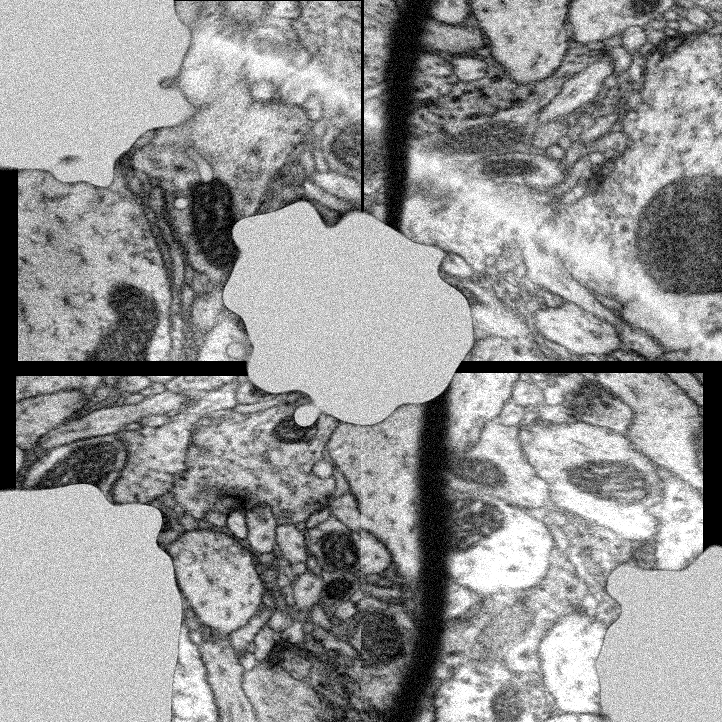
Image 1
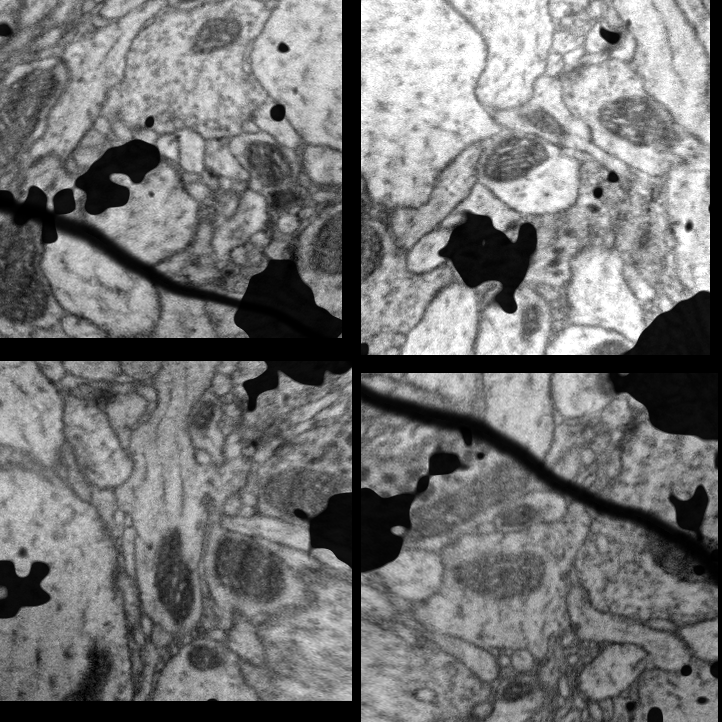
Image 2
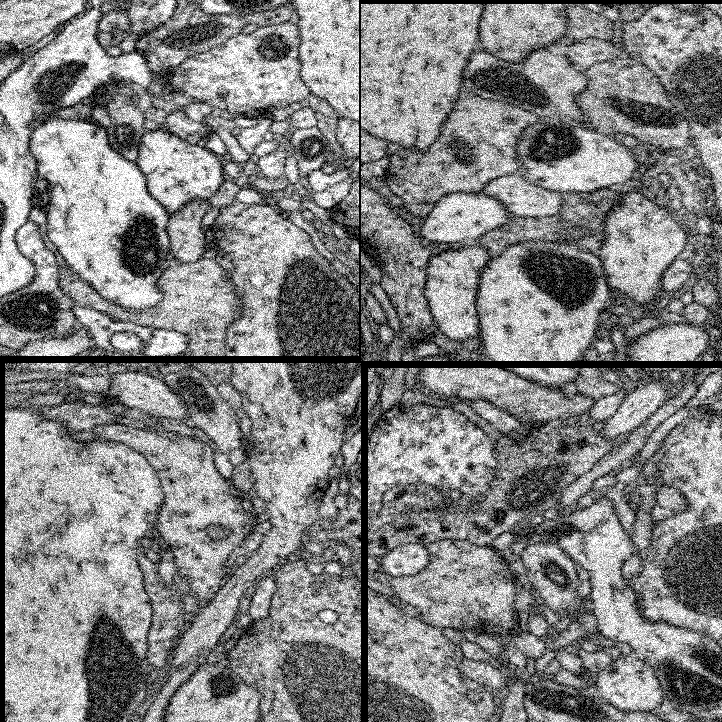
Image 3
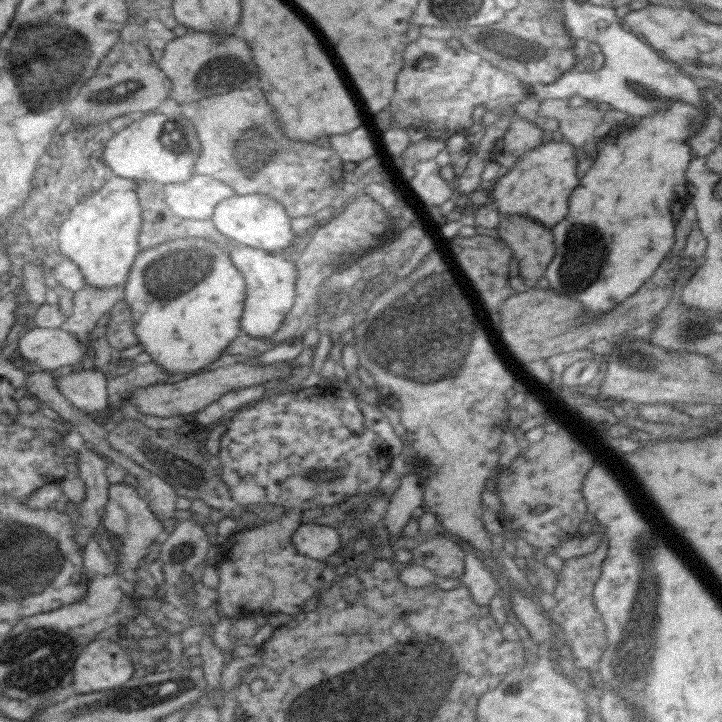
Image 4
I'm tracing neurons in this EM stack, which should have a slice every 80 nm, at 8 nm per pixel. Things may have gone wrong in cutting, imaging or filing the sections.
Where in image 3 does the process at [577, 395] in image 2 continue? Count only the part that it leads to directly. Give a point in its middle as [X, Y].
[681, 345]

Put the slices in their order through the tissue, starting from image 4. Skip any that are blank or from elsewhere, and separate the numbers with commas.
4, 3, 1, 2

